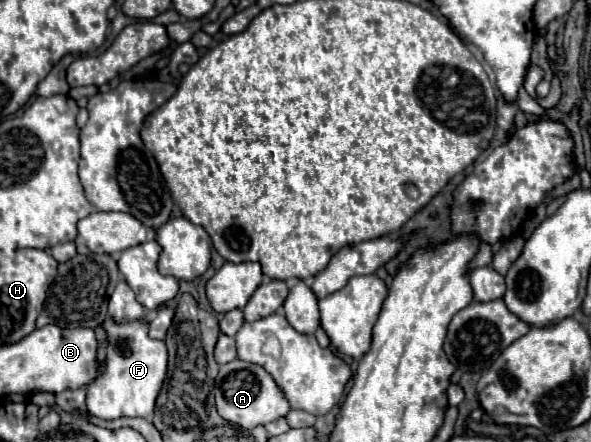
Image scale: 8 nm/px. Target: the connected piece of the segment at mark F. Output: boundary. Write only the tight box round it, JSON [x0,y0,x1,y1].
[86,319,168,419]

